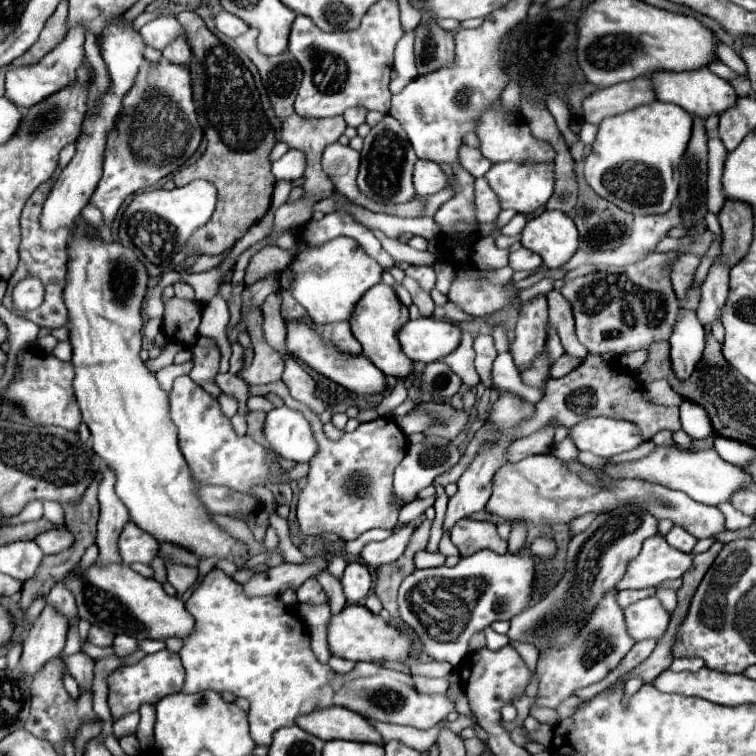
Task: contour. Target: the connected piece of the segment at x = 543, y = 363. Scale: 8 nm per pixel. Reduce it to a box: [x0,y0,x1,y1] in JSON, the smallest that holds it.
[521,352,551,386]

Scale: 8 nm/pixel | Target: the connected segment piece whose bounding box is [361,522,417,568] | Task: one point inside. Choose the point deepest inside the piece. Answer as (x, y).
(376, 553)

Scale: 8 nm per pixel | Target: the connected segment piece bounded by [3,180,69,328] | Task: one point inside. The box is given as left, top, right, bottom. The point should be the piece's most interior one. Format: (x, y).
(43, 254)

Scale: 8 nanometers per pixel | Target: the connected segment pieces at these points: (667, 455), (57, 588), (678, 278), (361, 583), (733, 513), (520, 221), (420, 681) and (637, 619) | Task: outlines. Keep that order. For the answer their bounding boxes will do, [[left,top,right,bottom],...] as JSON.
[[603,444,751,506],[47,580,77,622],[671,254,699,302],[341,562,371,602],[717,504,753,530],[499,214,527,236],[413,676,447,694],[625,596,671,642]]

